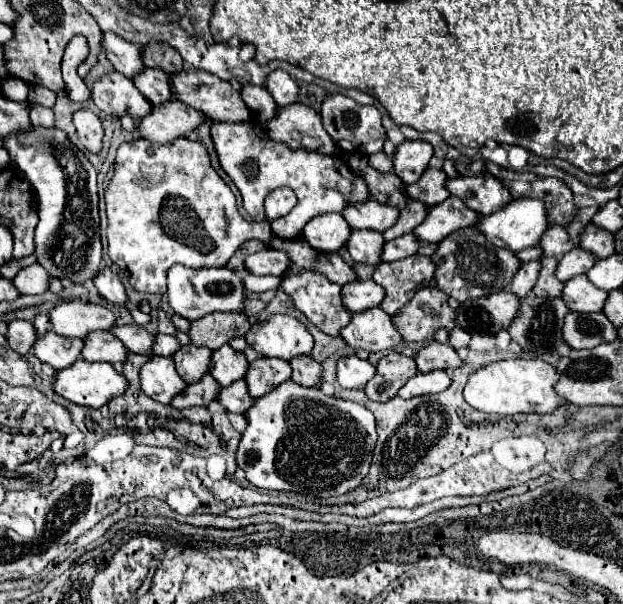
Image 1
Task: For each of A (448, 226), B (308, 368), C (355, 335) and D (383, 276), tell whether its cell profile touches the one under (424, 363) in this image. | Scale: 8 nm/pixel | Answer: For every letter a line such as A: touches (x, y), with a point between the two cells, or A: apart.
A: apart
B: apart
C: apart
D: apart

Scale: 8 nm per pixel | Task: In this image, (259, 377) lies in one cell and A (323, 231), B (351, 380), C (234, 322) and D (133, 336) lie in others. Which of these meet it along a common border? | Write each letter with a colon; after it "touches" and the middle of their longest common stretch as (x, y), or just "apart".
A: apart
B: apart
C: apart
D: apart

